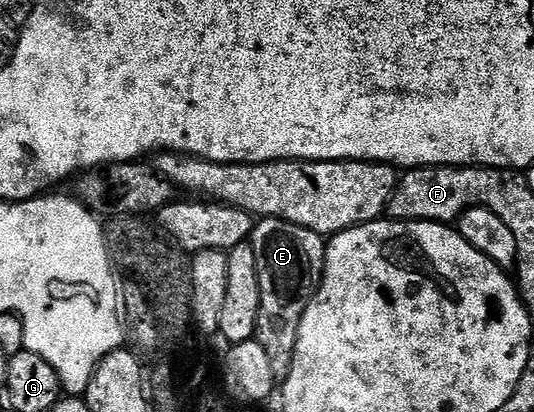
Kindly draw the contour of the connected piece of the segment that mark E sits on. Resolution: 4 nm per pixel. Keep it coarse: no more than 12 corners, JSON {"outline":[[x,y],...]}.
{"outline":[[294,222],[252,229],[254,338],[277,378],[324,281],[326,240]]}

